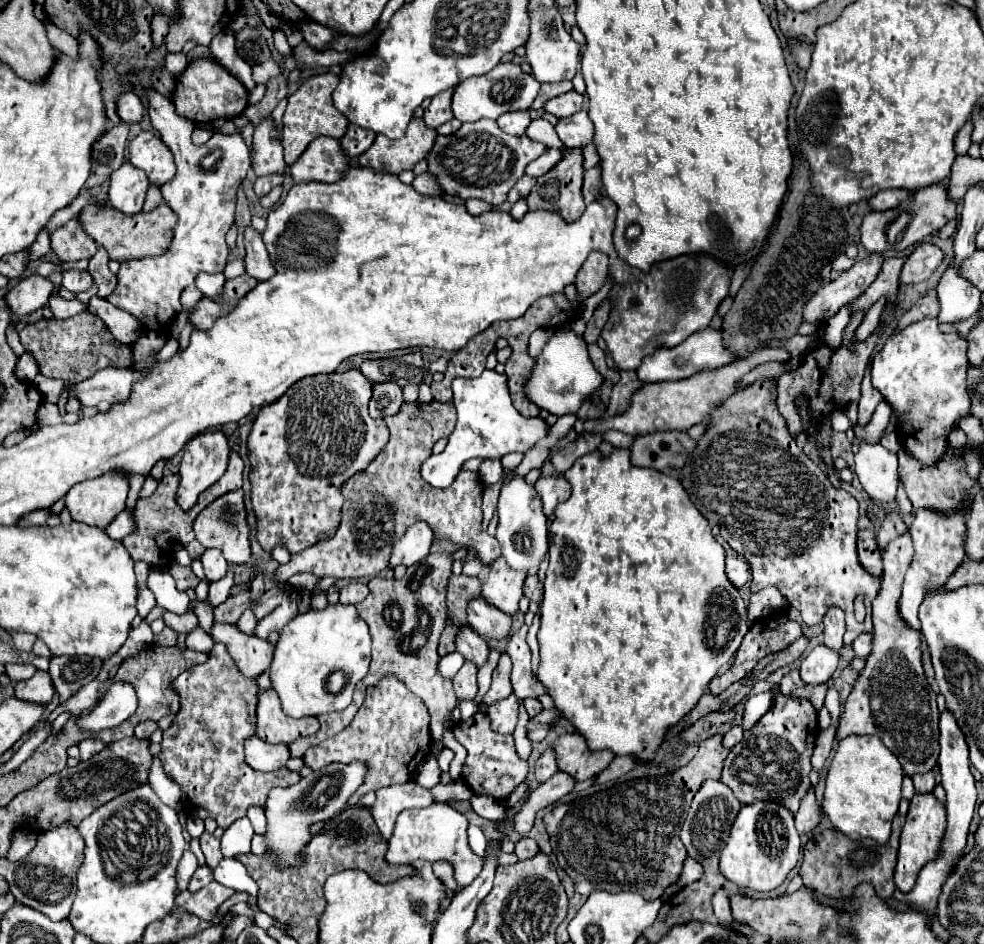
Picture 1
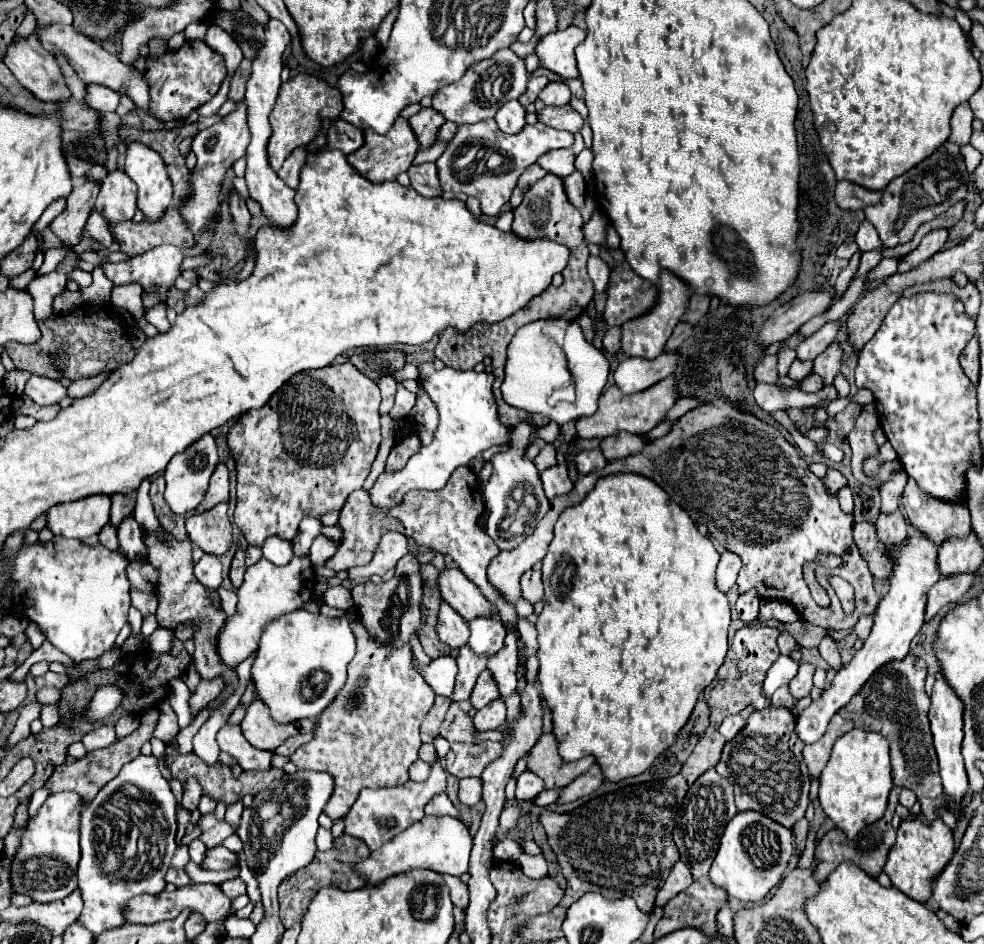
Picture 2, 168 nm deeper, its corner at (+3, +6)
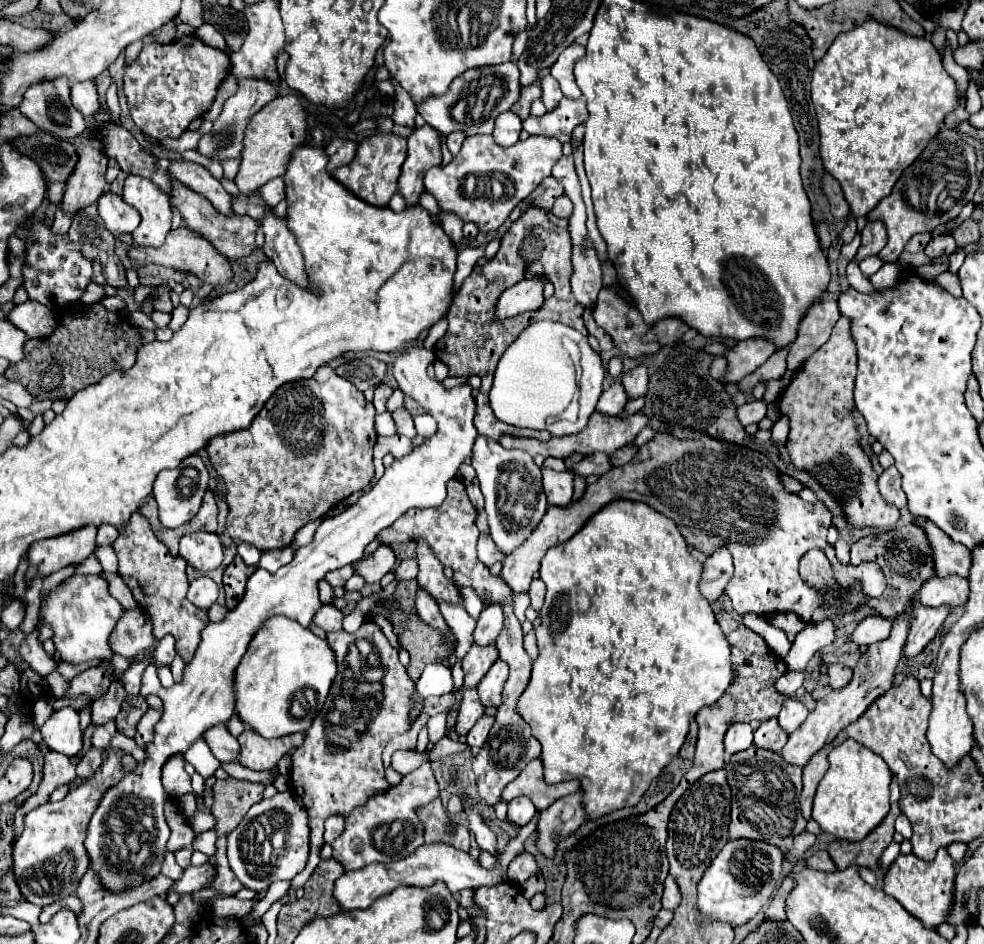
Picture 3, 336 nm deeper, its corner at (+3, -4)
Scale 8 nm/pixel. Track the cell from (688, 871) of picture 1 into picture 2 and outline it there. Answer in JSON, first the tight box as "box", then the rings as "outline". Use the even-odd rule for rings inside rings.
{"box":[655,862,691,906],"outline":[[[677,862],[673,866],[671,874],[667,876],[663,888],[659,890],[657,900],[655,900],[655,906],[665,906],[673,896],[677,896],[685,888],[689,888],[689,884],[691,884],[691,872],[689,872],[689,868],[683,862]]]}

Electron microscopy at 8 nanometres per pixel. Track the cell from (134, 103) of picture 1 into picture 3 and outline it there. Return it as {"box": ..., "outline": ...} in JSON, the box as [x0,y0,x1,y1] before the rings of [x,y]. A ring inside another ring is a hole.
{"box":[71,82,101,118],"outline":[[[77,82],[71,86],[71,100],[73,106],[85,116],[91,118],[101,110],[101,102],[99,102],[99,94],[93,86],[93,82]]]}

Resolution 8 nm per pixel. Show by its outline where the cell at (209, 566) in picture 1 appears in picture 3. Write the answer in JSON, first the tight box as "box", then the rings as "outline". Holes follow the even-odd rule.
{"box":[187,576,217,608],"outline":[[[199,576],[191,582],[187,592],[189,602],[193,602],[199,608],[211,608],[211,604],[217,600],[217,584],[209,576]]]}

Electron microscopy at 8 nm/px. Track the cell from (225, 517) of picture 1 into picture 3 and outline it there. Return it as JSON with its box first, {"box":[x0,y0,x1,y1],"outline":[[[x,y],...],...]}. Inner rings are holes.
{"box":[179,532,223,574],"outline":[[[195,532],[185,534],[179,544],[179,556],[183,556],[199,572],[207,574],[221,566],[223,562],[223,544],[215,532]]]}

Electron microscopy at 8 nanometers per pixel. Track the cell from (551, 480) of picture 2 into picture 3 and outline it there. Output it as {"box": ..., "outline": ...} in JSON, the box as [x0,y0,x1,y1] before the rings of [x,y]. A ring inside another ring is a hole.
{"box":[543,468,573,506],"outline":[[[543,468],[543,490],[553,506],[567,506],[573,498],[573,474]]]}

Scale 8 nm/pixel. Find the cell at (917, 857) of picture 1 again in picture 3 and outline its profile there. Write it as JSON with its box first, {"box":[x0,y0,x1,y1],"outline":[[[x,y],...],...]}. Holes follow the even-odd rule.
{"box":[883,848,955,928],"outline":[[[945,848],[937,850],[935,860],[921,860],[913,852],[899,854],[897,860],[889,866],[883,876],[883,892],[893,896],[907,912],[919,918],[927,928],[935,928],[945,922],[945,916],[953,902],[953,884],[955,884],[955,860],[947,854]]]}

